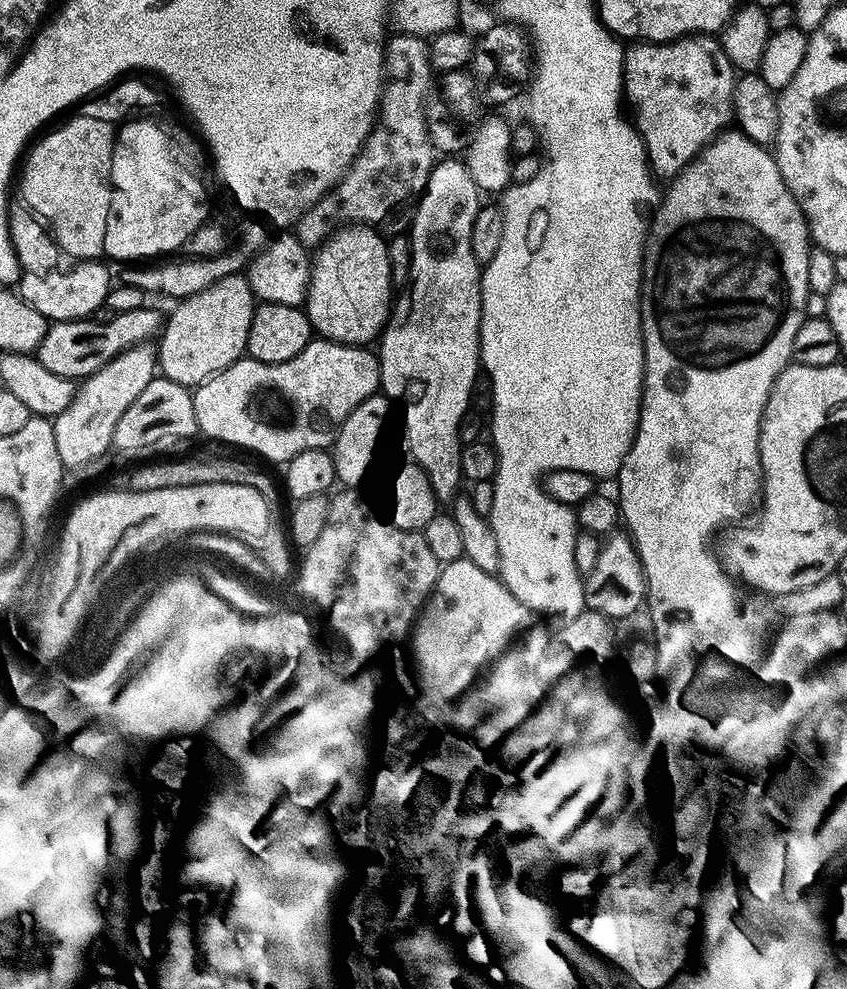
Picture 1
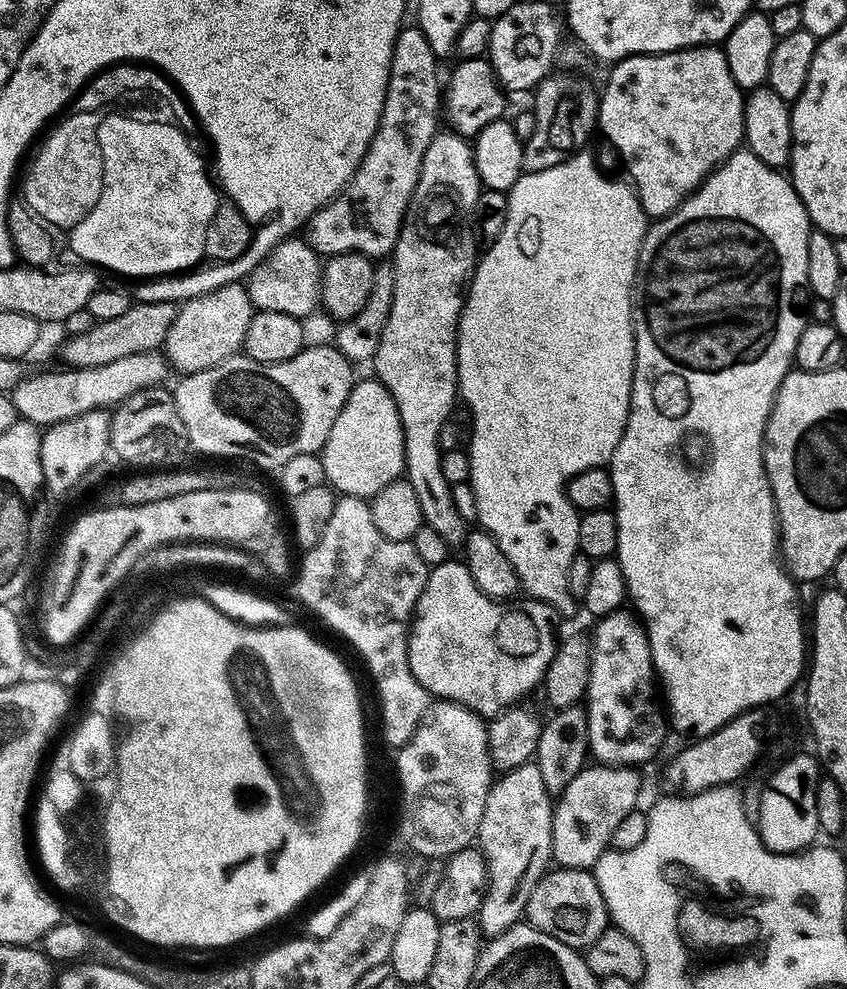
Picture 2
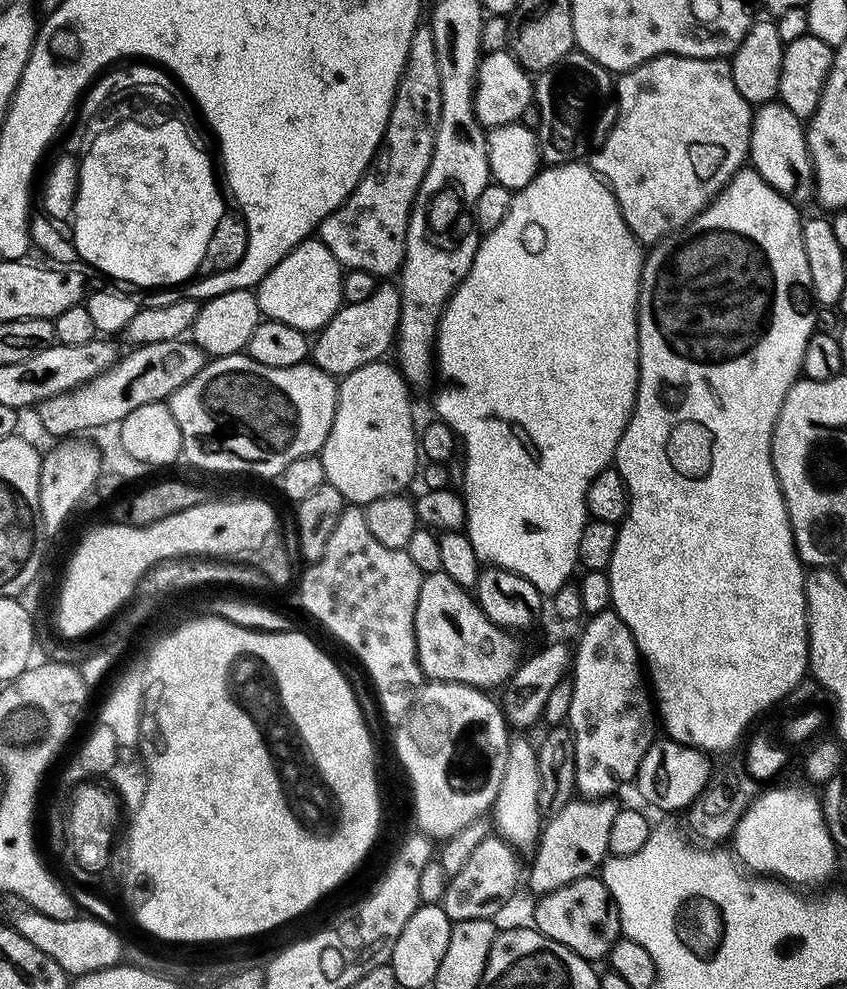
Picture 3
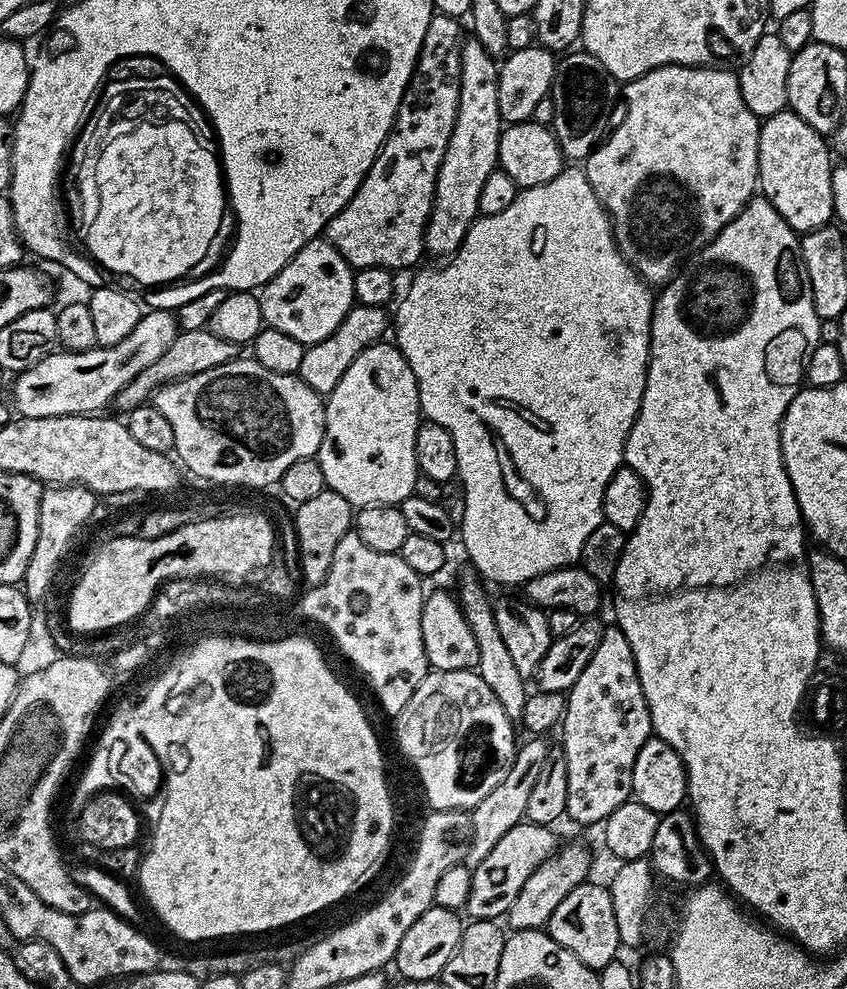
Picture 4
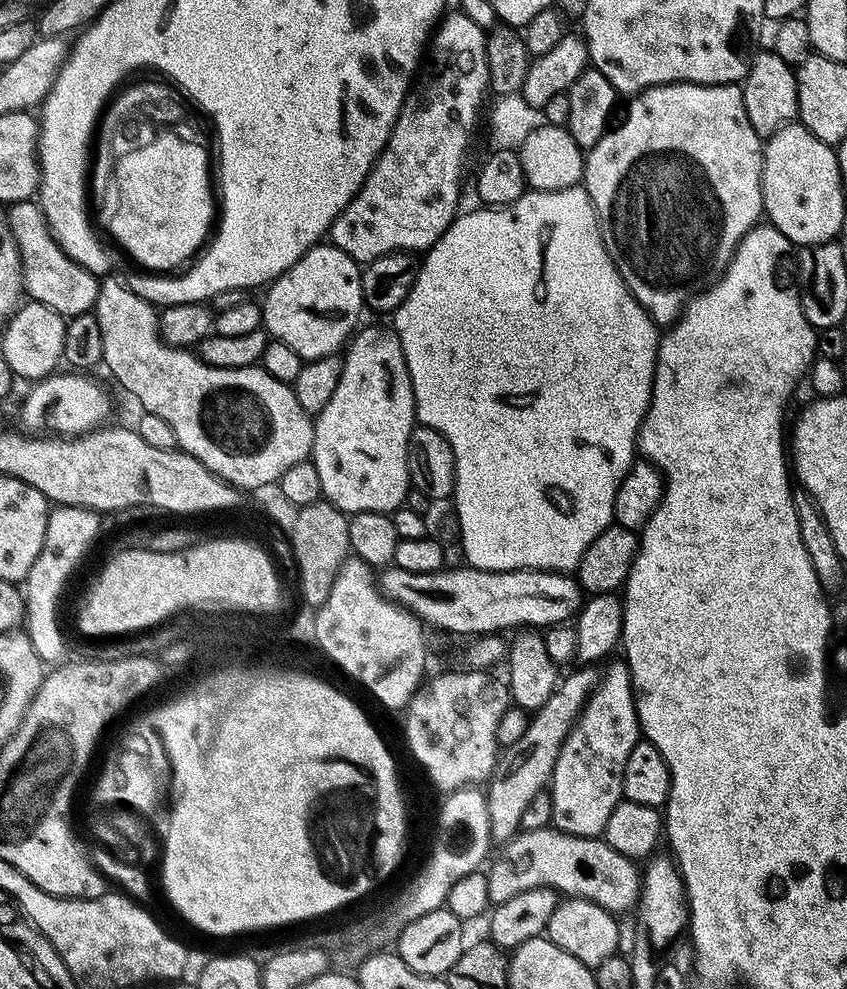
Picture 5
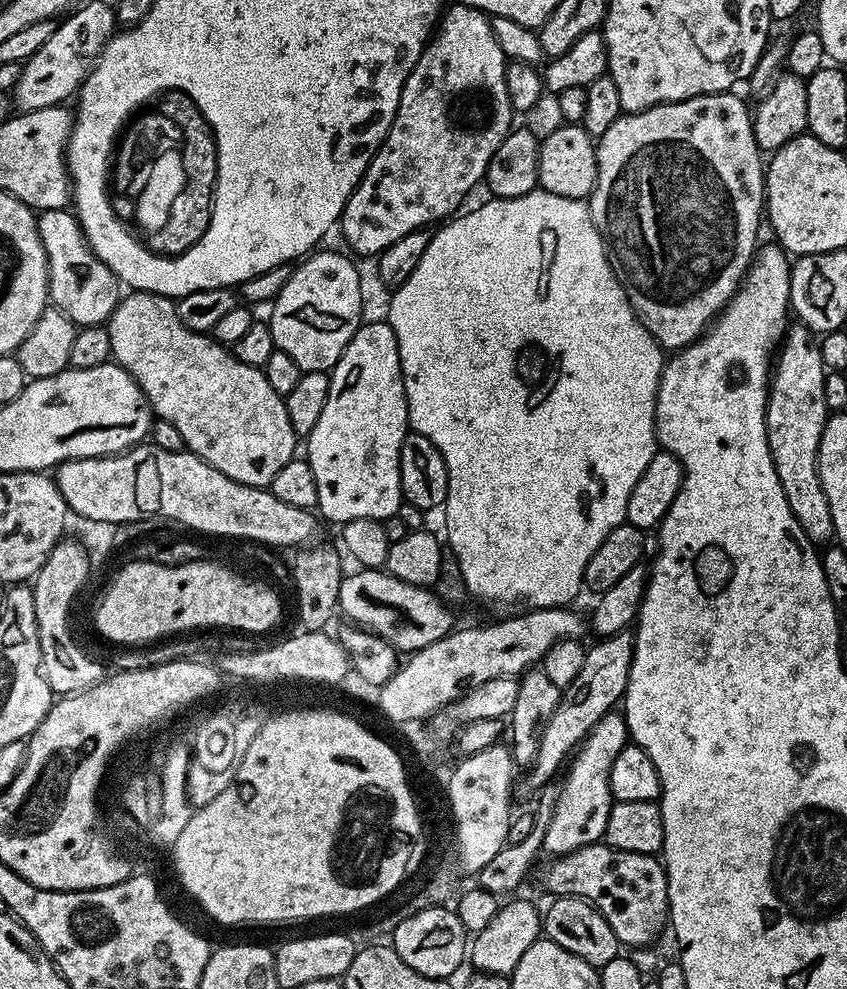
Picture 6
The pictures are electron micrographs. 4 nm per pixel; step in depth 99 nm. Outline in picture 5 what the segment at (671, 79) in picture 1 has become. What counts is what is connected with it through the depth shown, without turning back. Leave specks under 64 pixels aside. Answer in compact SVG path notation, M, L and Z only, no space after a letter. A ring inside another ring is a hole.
M659 84L637 92L627 101L628 113L620 125L605 132L595 146L587 149L584 158L584 178L582 186L588 191L592 205L596 211L596 219L600 221L600 233L604 239L606 250L618 270L618 274L626 282L632 296L648 312L650 319L658 326L671 326L676 323L680 313L688 305L689 300L698 292L704 291L706 285L711 286L724 275L736 247L751 228L755 228L764 210L764 199L760 189L764 153L762 137L750 126L750 118L746 114L744 90L740 84Z

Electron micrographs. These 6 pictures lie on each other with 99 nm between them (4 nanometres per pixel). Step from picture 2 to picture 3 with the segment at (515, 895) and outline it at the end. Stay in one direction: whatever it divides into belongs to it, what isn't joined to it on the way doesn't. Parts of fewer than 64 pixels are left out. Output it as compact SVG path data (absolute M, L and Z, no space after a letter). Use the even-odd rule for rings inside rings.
M527 735L513 739L508 745L506 770L502 774L502 782L498 786L496 801L490 809L490 820L494 825L495 835L511 844L517 850L535 849L536 841L540 839L542 813L538 804L539 768L537 745L528 741Z

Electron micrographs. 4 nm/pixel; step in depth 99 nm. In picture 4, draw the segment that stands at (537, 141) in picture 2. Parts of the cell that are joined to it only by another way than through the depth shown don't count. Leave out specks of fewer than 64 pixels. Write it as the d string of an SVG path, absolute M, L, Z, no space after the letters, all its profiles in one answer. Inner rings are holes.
M572 50L559 57L550 95L554 102L554 122L550 127L560 153L568 162L587 160L609 127L608 115L612 107L615 104L617 107L618 81L608 73L606 66L602 66L602 62L598 62L598 58L583 50Z

